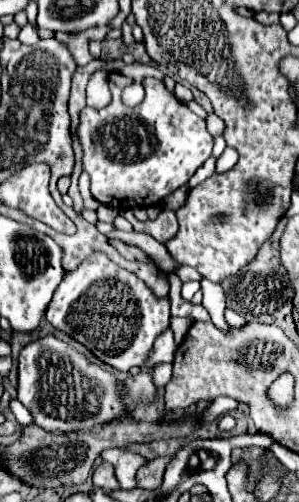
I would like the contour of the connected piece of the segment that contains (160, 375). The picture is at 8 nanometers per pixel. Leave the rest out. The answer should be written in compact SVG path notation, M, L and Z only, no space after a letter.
M170 363L156 365L156 369L154 369L154 381L156 381L156 385L160 389L170 381L170 377L172 377L172 365Z

